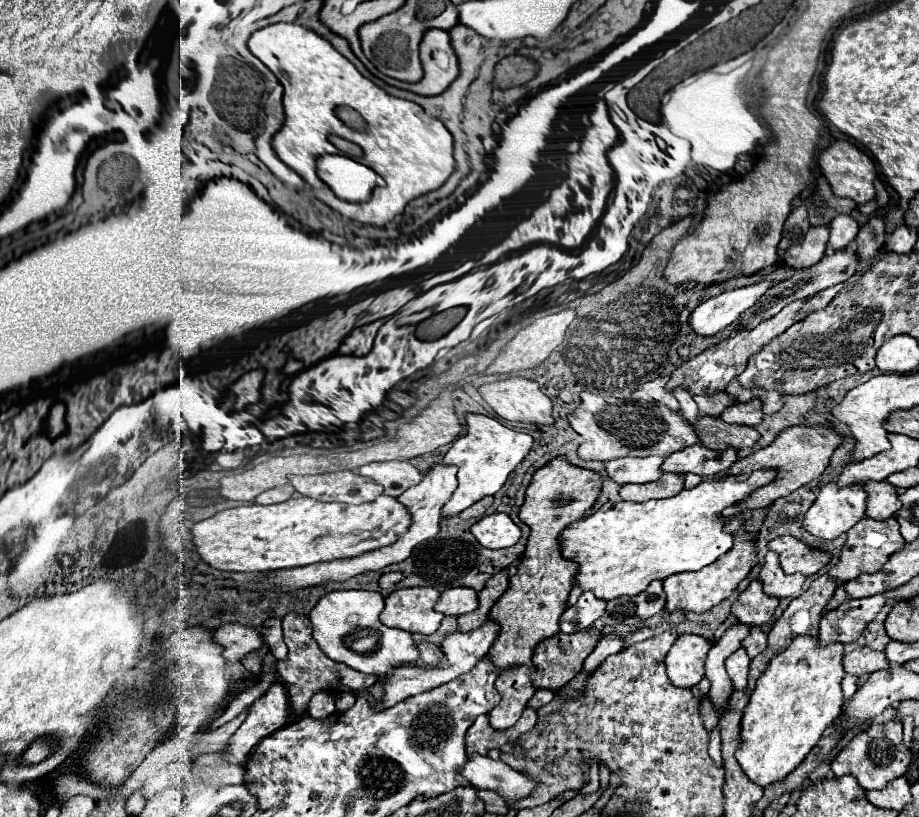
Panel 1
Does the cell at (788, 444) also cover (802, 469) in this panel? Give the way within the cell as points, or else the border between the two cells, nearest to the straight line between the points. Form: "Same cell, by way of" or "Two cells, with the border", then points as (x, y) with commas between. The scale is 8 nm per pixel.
Same cell, by way of (793, 454)

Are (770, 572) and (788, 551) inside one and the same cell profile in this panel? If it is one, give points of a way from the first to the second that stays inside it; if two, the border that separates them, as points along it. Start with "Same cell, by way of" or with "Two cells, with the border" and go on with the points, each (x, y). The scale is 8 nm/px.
Two cells, with the border (768, 550), (777, 553), (785, 573), (789, 575), (802, 573), (808, 577)

